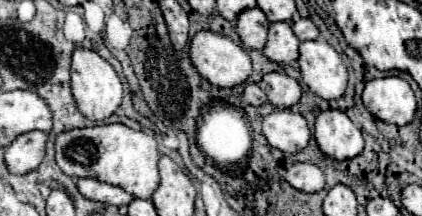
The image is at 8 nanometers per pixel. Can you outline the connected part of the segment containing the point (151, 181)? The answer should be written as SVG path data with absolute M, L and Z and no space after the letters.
M98 125L90 129L70 129L56 137L56 163L70 177L92 177L116 187L138 199L150 199L158 187L158 145L148 133L134 131L126 125Z

